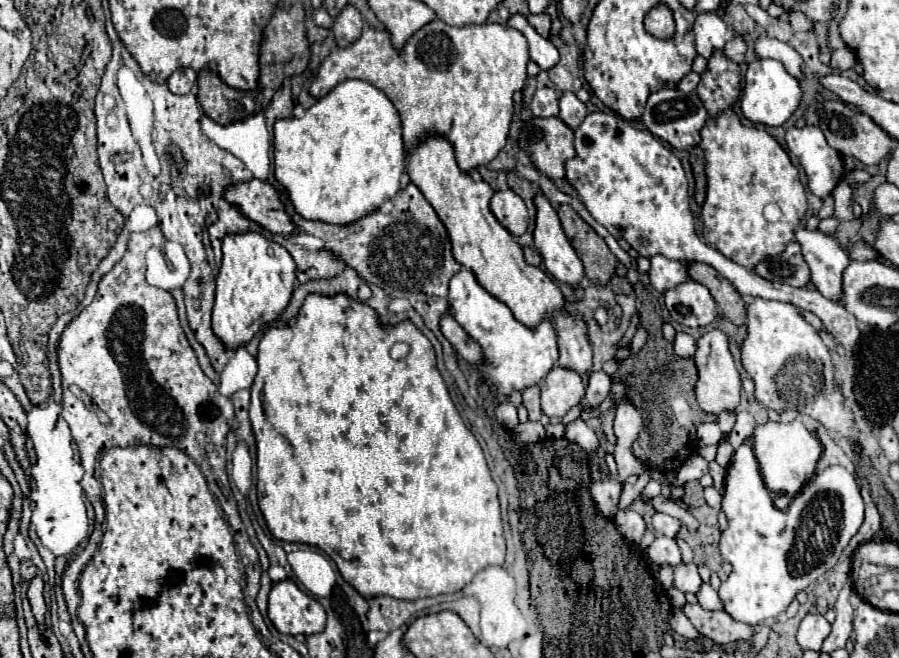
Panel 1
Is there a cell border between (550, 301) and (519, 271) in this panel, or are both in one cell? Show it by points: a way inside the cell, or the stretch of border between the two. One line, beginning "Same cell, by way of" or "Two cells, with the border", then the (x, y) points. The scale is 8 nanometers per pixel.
Same cell, by way of (529, 287)

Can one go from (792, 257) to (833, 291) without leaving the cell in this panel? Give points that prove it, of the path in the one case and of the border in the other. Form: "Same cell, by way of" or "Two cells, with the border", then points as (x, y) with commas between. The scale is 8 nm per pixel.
Two cells, with the border (796, 240), (801, 244), (805, 261), (807, 262), (809, 269), (811, 270), (811, 281)

